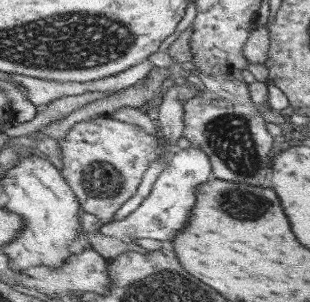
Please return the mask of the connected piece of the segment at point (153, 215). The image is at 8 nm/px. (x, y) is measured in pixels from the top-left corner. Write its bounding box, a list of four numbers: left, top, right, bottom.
[99,145,214,245]

